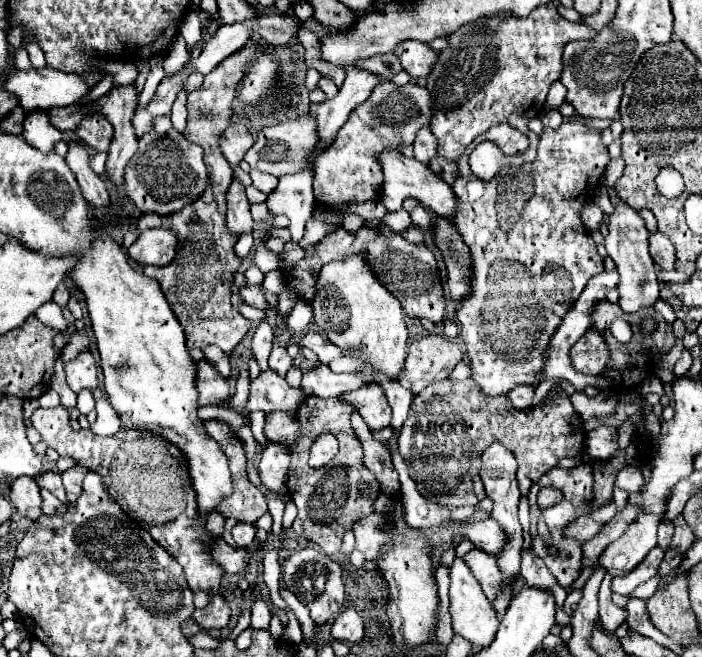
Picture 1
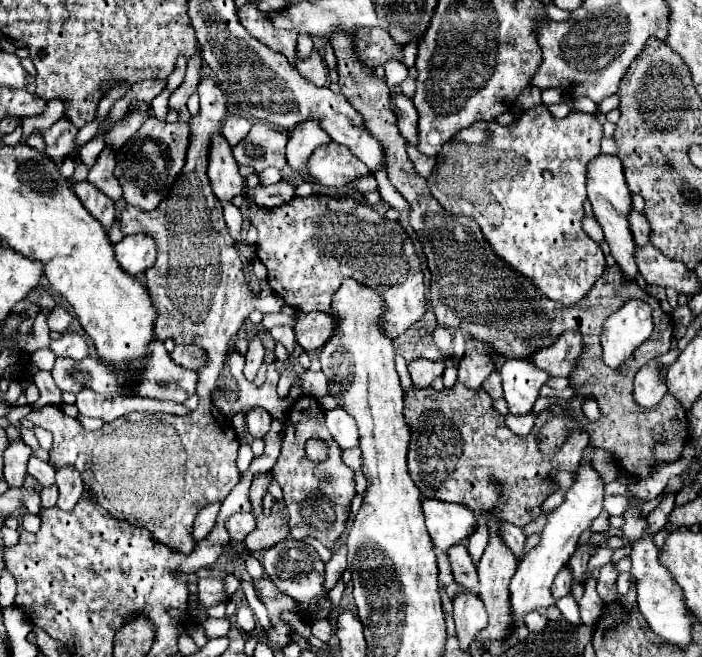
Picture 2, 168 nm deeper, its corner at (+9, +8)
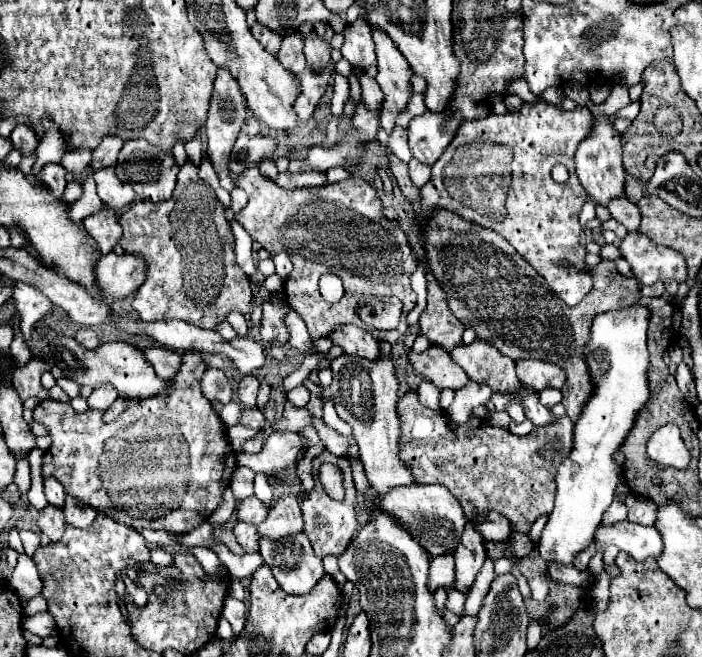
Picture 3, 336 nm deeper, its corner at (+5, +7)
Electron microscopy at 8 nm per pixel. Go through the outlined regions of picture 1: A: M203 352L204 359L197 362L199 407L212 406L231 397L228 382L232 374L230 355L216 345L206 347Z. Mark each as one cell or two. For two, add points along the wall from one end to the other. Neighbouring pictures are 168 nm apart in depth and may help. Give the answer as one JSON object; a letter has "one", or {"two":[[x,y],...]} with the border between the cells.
{"A":{"two":[[204,359],[218,372],[228,377]]}}

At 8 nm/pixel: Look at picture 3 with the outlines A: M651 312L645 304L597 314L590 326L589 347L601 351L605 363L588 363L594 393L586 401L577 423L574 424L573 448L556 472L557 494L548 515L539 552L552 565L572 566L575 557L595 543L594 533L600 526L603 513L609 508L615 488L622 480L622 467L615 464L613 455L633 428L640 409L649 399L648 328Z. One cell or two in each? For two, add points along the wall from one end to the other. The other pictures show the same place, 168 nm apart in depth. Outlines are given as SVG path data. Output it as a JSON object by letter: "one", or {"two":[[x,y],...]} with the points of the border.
{"A":"one"}

